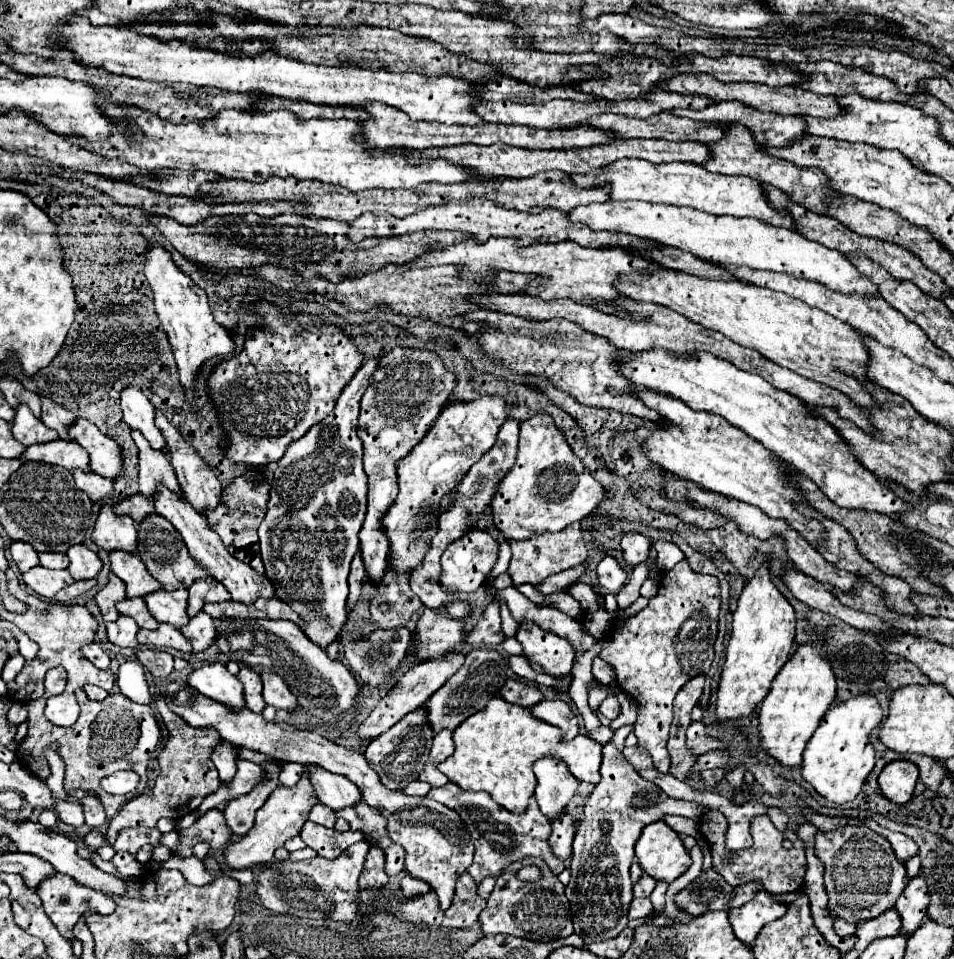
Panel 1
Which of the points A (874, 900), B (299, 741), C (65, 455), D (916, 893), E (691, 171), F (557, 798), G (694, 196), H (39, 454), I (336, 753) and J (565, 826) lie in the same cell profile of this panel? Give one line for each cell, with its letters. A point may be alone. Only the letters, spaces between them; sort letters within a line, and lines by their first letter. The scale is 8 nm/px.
A
B I
C H
D
E G
F
J

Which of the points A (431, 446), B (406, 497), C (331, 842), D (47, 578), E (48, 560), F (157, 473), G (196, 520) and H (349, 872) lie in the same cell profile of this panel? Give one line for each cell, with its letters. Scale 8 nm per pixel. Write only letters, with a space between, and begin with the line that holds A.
A B
C
D
E
F
G
H

